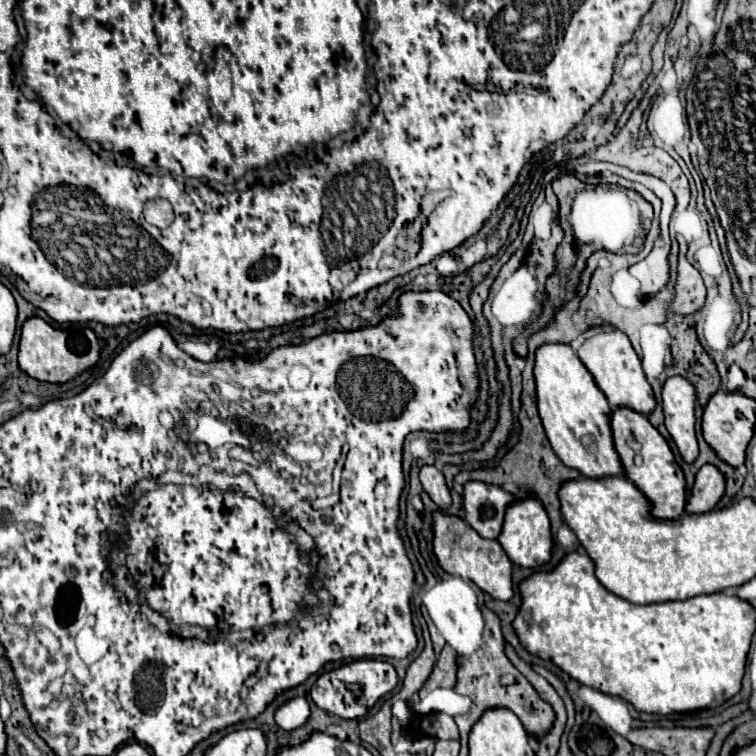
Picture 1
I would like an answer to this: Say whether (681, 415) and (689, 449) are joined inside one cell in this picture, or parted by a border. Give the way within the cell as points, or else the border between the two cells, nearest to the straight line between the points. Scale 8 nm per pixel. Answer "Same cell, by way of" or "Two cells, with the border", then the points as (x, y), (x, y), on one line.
Same cell, by way of (691, 435)

